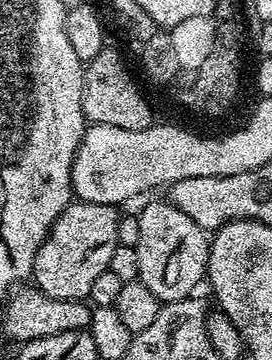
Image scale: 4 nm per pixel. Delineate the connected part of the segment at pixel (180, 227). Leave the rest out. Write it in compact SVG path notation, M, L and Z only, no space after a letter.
M168 201L150 203L137 212L140 227L139 243L135 245L137 282L148 285L163 303L191 298L198 282L206 279L211 236L192 217L187 217Z

